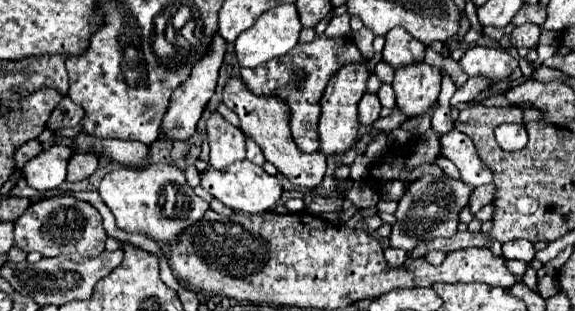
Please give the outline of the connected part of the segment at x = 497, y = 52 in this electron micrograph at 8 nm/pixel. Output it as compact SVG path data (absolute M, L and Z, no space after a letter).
M474 46L464 54L460 66L468 76L484 74L490 80L506 80L518 68L518 58L500 46Z

